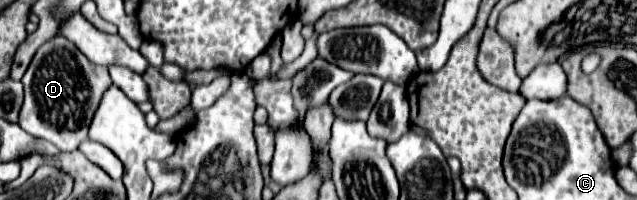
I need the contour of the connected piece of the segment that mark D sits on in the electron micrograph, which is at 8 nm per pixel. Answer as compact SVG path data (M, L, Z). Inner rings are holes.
M56 34L46 40L34 54L24 78L24 104L18 124L34 138L52 142L62 152L72 152L88 138L92 114L102 100L102 92L112 84L108 68L92 64L86 56L64 36Z

